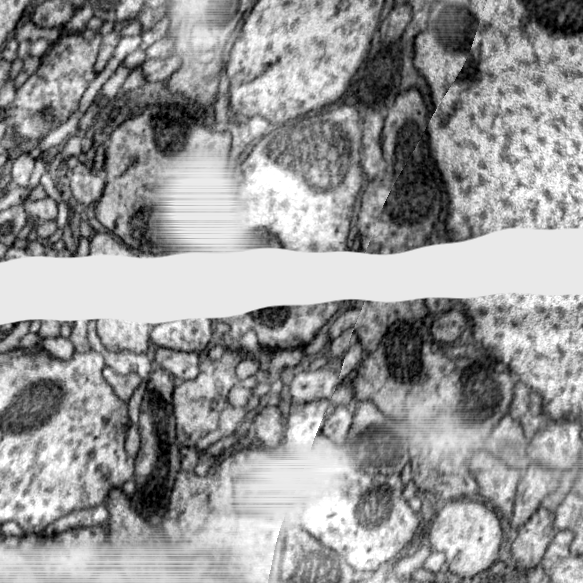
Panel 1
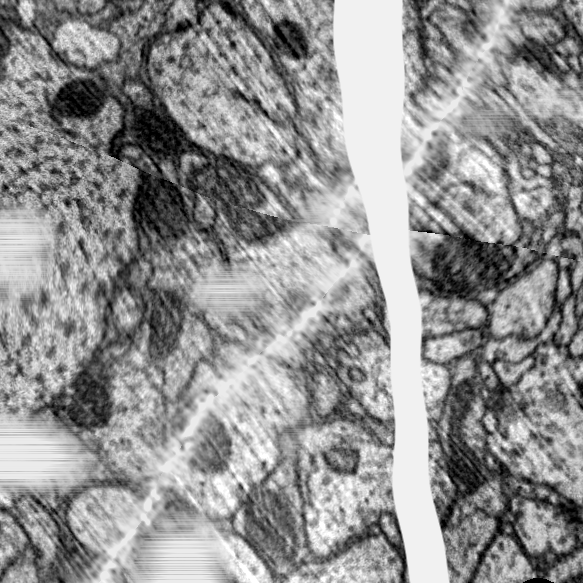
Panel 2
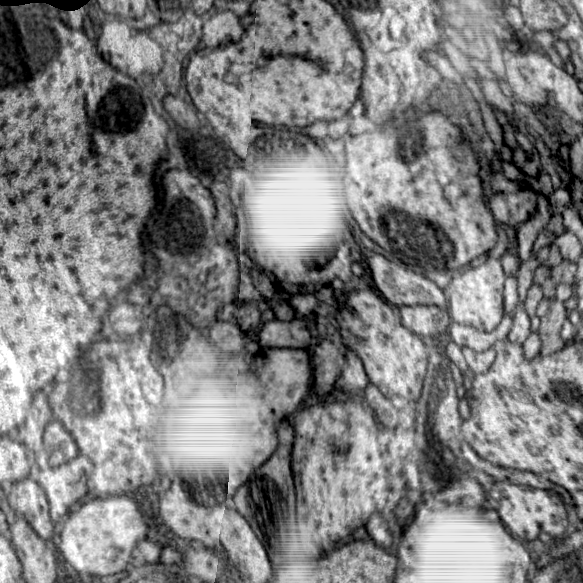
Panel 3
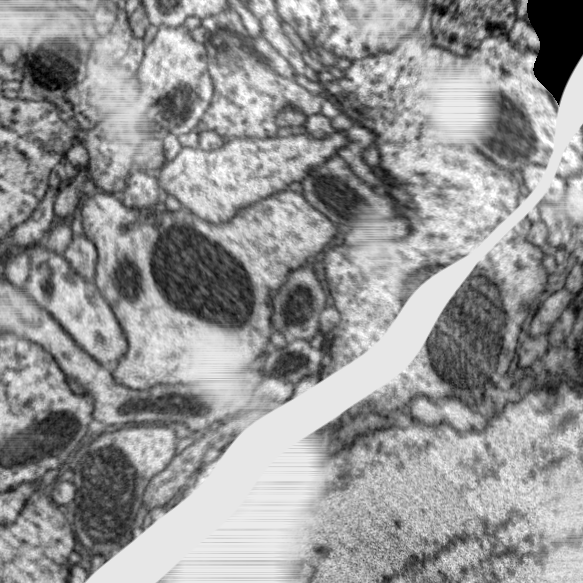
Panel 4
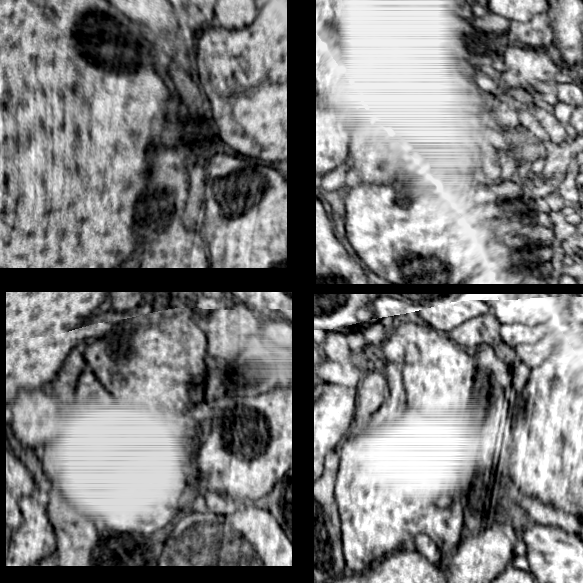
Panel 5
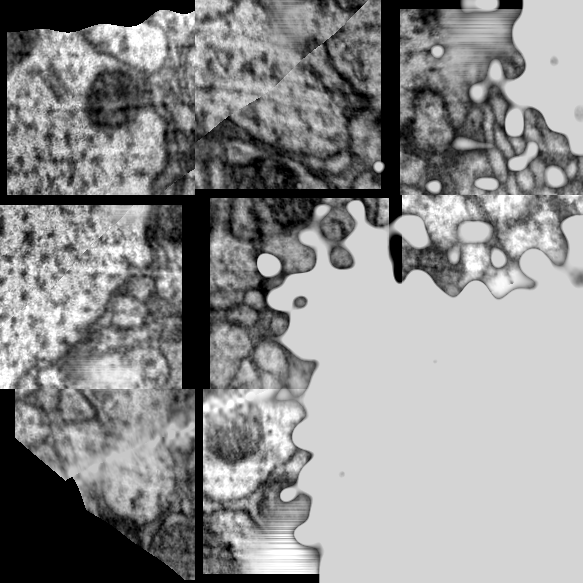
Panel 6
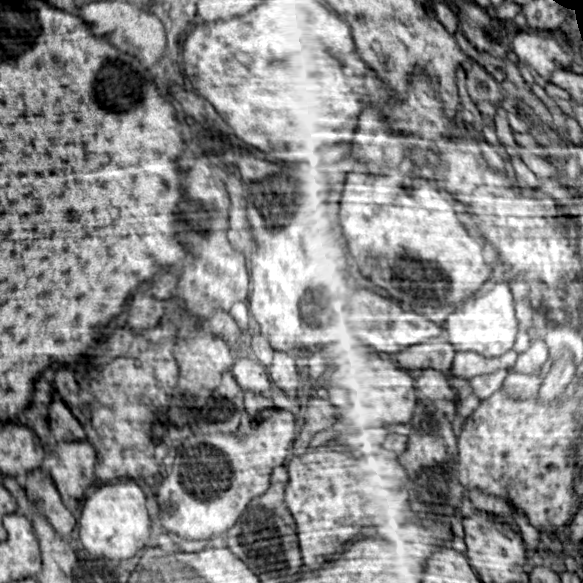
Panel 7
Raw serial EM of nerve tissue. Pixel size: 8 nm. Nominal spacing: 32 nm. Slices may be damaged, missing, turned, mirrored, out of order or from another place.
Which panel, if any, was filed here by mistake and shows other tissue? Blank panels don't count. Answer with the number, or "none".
4

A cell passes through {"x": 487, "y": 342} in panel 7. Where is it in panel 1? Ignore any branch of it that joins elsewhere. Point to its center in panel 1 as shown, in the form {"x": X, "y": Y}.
{"x": 121, "y": 325}

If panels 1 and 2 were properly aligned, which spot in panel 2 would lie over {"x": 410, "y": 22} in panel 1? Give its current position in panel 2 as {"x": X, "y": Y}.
{"x": 122, "y": 92}

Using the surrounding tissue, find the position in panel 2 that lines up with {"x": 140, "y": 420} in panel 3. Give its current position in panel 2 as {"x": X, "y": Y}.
{"x": 141, "y": 419}

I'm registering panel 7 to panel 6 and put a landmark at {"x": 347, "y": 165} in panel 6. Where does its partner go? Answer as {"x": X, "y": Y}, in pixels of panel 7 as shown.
{"x": 346, "y": 154}

